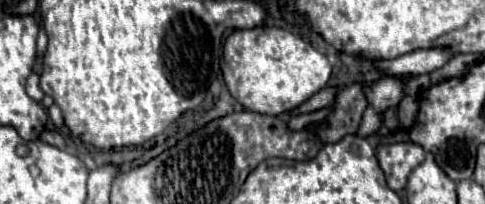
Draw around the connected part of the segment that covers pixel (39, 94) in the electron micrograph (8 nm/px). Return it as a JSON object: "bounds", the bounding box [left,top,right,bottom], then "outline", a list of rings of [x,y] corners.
{"bounds":[26,74,44,100],"outline":[[[30,74],[30,78],[28,78],[28,82],[26,82],[26,92],[28,92],[28,96],[30,98],[34,98],[34,100],[42,100],[44,98],[44,92],[40,90],[40,86],[38,86],[38,76],[36,74]]]}

